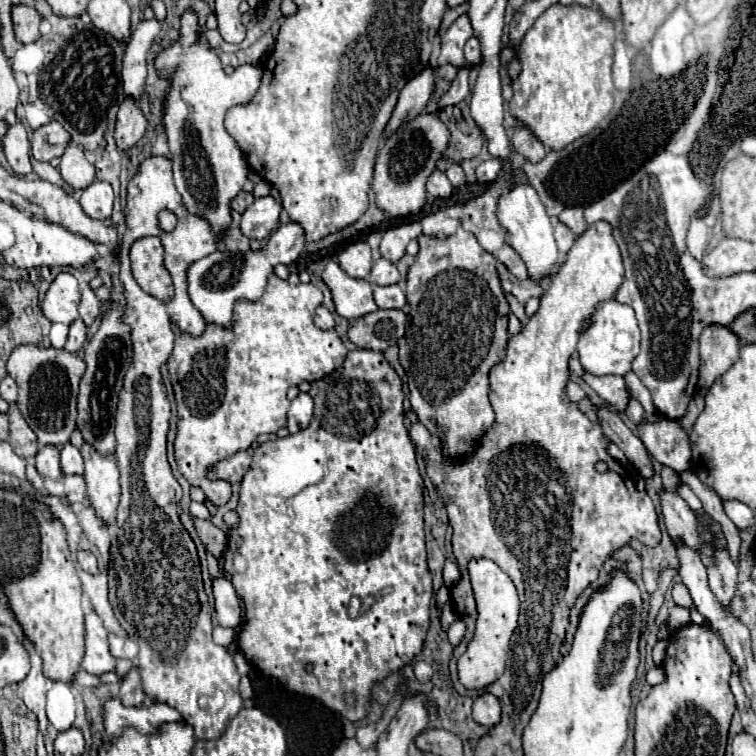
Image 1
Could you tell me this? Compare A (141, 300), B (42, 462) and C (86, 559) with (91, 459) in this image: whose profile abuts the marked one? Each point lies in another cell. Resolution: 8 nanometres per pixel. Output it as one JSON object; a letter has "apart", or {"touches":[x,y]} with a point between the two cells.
{"A":{"touches":[120,487]},"B":"apart","C":"apart"}

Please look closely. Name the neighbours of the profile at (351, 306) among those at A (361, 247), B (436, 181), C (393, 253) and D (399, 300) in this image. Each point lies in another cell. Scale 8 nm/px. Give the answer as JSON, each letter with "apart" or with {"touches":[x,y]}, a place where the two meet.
{"A":{"touches":[346,272]},"B":"apart","C":"apart","D":{"touches":[374,298]}}

